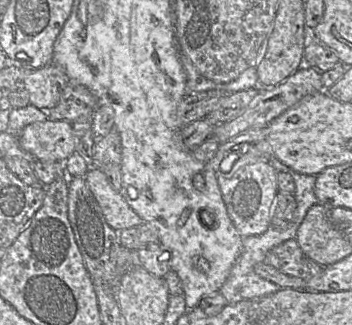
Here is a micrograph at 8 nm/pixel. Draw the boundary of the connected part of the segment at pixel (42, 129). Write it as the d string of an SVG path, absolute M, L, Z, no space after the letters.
M46 120L27 125L17 136L20 146L39 161L65 160L76 151L72 123Z

